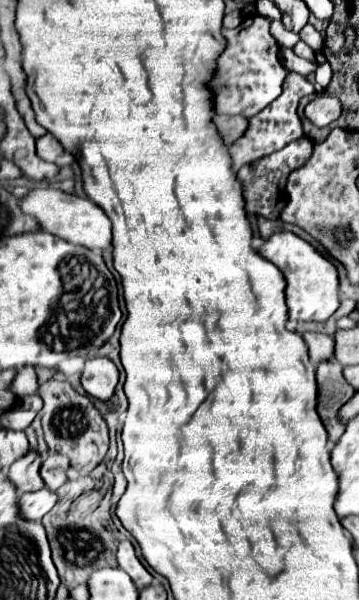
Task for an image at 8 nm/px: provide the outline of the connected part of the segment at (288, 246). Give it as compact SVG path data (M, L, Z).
M281 231L271 235L259 249L257 253L271 261L285 277L287 281L287 309L289 309L289 319L295 321L327 321L337 309L339 309L339 277L337 269L321 257L307 241L299 239L297 235L289 231Z

